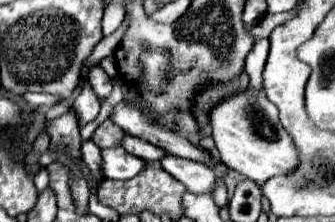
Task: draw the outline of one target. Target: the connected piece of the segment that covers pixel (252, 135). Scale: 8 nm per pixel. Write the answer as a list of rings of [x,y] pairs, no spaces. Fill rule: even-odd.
[[[247,88],[235,96],[229,96],[209,110],[209,124],[213,128],[211,136],[223,164],[231,170],[241,172],[249,180],[261,184],[271,176],[297,168],[297,148],[279,122],[277,106],[267,100],[265,92]]]

